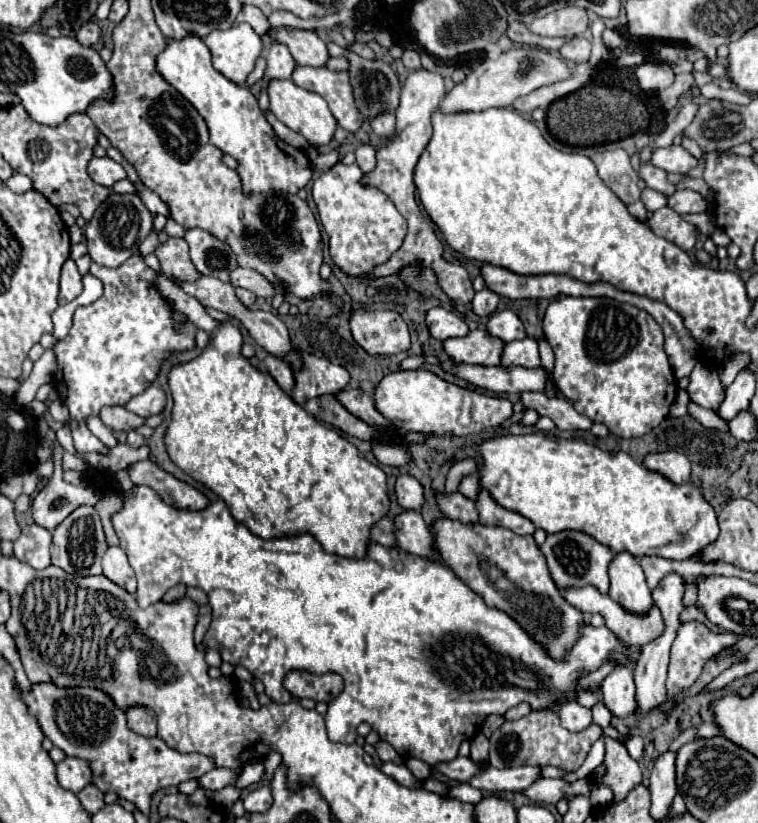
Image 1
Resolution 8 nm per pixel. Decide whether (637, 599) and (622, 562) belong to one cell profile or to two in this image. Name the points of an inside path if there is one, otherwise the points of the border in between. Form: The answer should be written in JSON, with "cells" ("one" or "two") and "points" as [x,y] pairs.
{"cells":"one","points":[[629,581]]}

